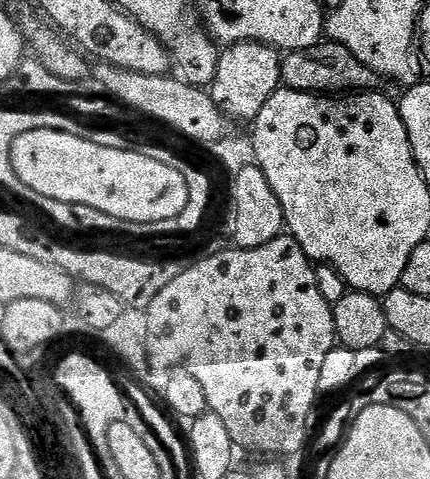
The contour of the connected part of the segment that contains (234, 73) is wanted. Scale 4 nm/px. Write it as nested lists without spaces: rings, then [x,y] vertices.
[[[234,43],[225,46],[220,53],[218,61],[218,73],[214,73],[214,81],[210,88],[212,100],[224,110],[224,114],[236,119],[255,120],[256,114],[270,101],[270,97],[275,91],[279,91],[282,86],[280,80],[280,71],[282,72],[282,55],[276,48],[265,43]]]

